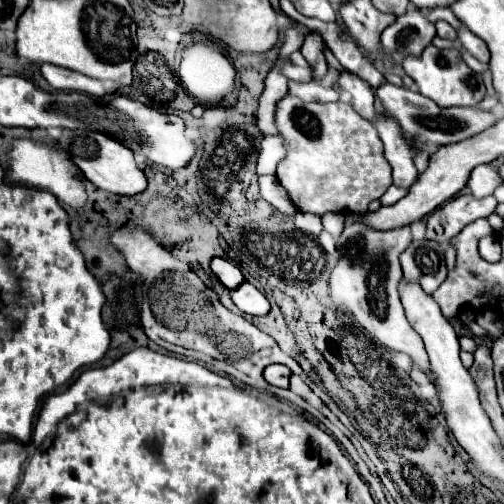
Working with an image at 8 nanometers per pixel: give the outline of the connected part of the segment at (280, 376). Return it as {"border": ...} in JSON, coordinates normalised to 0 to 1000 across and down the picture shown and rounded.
{"border":[[[538,722],[526,730],[526,754],[538,766],[573,770],[573,746],[577,746],[577,734],[569,734],[562,722]]]}

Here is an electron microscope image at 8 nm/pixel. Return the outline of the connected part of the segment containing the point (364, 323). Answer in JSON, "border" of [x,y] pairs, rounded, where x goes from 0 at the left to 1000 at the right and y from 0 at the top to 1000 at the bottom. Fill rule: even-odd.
{"border":[[[696,444],[681,452],[681,464],[669,480],[677,516],[653,552],[653,567],[657,567],[657,591],[665,611],[692,619],[704,631],[704,639],[712,639],[712,647],[748,683],[812,702],[815,714],[839,726],[847,746],[859,754],[859,738],[851,734],[851,710],[839,690],[839,679],[804,635],[804,619],[788,579],[788,567],[796,560],[792,504],[815,484],[815,476],[819,468],[812,448],[768,456],[768,460],[748,460],[724,444]]]}

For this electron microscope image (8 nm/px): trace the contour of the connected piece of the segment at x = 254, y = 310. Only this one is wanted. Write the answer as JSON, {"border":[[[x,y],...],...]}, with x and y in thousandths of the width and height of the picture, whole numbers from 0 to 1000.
{"border":[[[482,560],[474,563],[474,571],[458,575],[458,595],[486,623],[526,627],[534,619],[534,595],[494,560]]]}

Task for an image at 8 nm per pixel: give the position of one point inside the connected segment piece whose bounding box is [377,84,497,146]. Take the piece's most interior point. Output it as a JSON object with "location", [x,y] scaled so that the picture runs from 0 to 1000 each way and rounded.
{"location":[831,230]}

